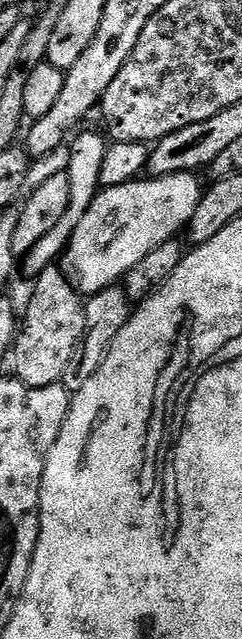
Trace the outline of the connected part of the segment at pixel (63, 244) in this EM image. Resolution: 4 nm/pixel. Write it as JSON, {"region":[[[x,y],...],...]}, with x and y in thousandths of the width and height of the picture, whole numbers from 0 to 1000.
{"region":[[[351,203],[318,218],[298,218],[293,257],[277,268],[293,282],[293,313],[277,332],[260,338],[260,344],[244,344],[244,351],[227,351],[227,357],[211,357],[211,363],[194,363],[194,369],[178,376],[161,376],[161,382],[145,382],[145,388],[128,388],[128,394],[95,399],[95,423],[103,416],[103,429],[120,438],[145,438],[211,415],[240,408],[236,402],[264,399],[285,388],[285,377],[310,363],[310,357],[326,357],[326,344],[343,344],[343,332],[360,332],[360,326],[376,326],[376,316],[393,313],[401,299],[421,296],[417,271],[426,269],[426,247],[442,244],[450,222],[430,208],[397,210],[384,203]]]}

